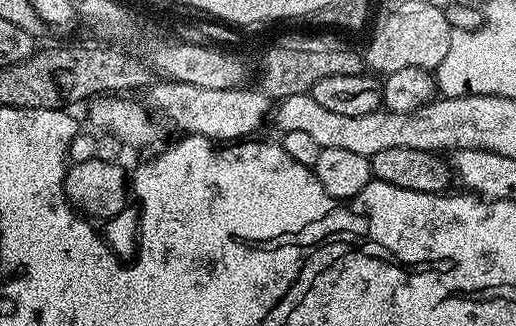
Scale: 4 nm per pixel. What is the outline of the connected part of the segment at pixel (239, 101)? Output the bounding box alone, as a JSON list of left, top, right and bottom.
[144,79,272,142]

